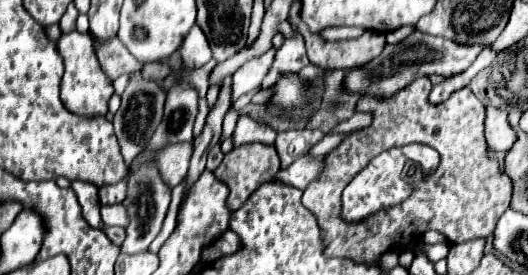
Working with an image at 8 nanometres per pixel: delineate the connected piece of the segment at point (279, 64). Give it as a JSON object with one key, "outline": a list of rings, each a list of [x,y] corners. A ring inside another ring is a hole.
{"outline":[[[294,36],[294,38],[286,38],[284,44],[278,48],[276,52],[276,60],[272,62],[272,68],[268,70],[264,82],[262,82],[262,88],[270,88],[278,82],[278,78],[282,74],[288,74],[288,72],[298,72],[302,70],[304,66],[308,66],[310,60],[306,56],[306,48],[304,48],[304,40],[300,36]]]}

